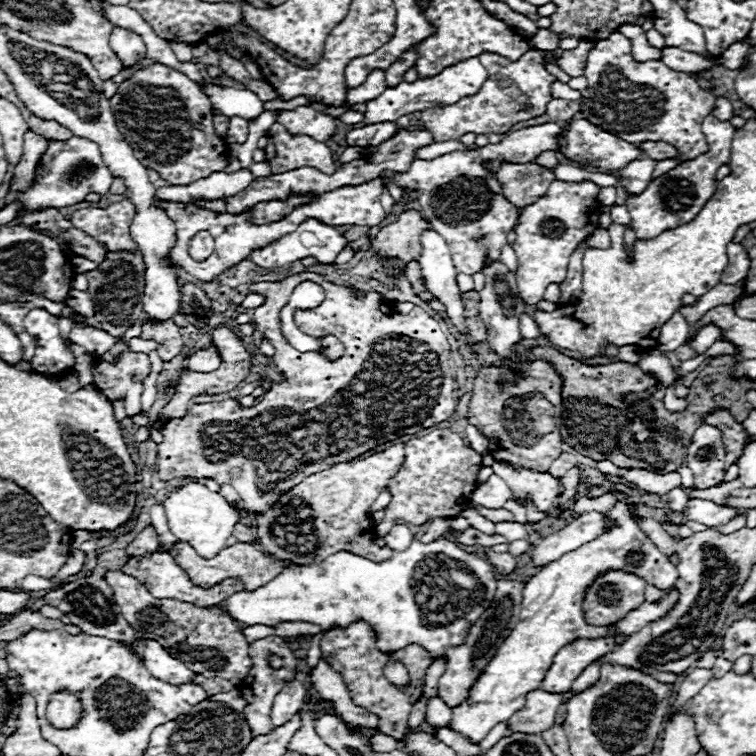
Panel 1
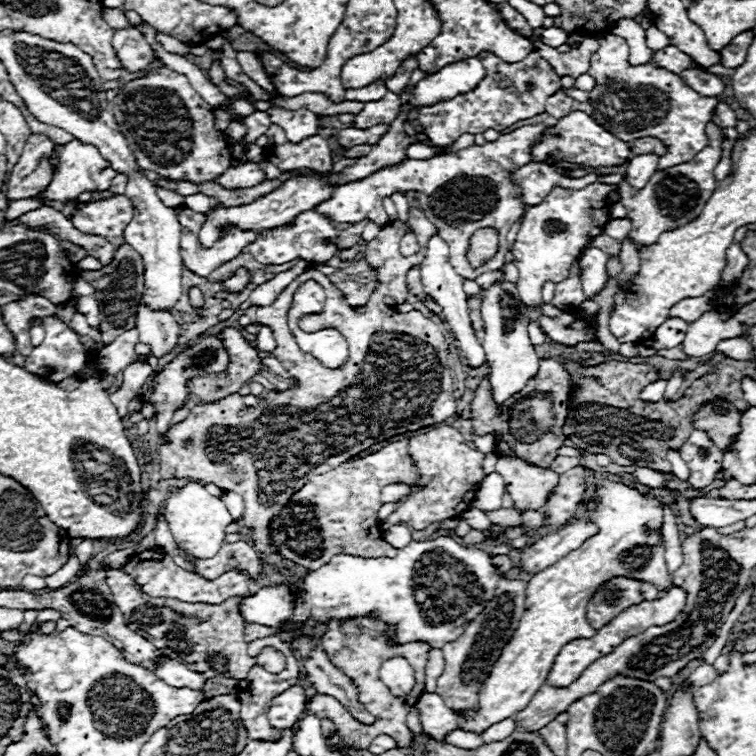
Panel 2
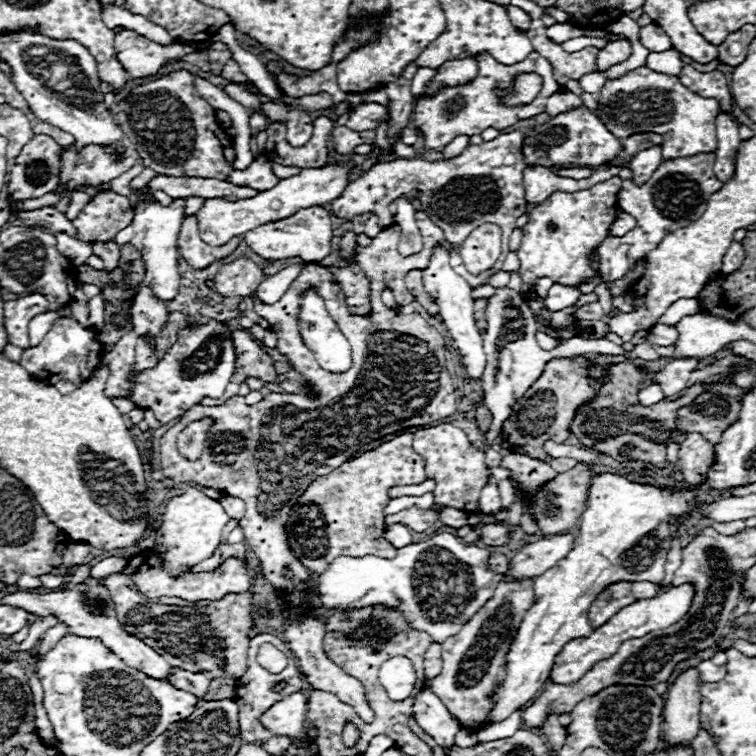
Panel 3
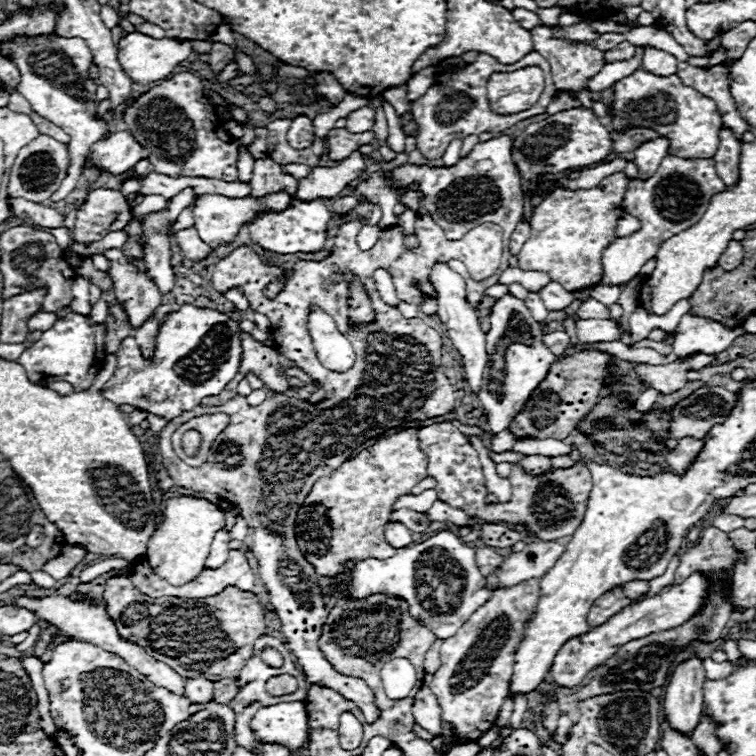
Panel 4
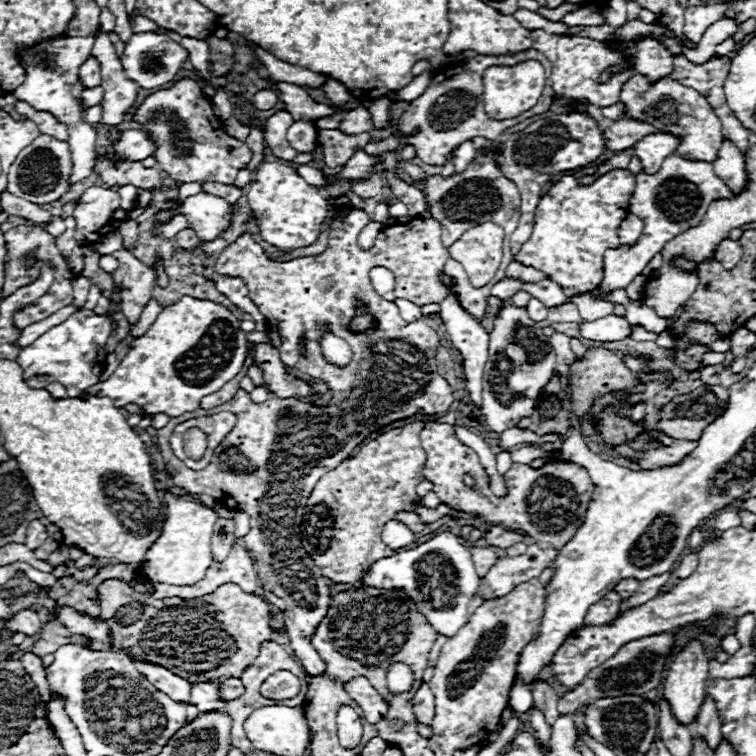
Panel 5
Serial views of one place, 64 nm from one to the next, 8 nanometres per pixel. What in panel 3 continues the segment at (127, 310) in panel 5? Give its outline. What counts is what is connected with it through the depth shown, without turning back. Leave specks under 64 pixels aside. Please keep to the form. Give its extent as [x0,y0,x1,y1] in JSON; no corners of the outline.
[92,240,168,338]

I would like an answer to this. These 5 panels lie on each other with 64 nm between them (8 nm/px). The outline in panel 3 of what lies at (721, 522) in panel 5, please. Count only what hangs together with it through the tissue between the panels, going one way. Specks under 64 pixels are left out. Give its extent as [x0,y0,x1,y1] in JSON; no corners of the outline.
[712,520,746,536]

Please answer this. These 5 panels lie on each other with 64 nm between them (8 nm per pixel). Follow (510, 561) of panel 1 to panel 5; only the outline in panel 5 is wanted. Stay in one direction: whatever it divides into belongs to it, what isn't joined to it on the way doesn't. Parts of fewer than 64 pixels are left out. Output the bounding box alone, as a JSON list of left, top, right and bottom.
[470,547,498,576]

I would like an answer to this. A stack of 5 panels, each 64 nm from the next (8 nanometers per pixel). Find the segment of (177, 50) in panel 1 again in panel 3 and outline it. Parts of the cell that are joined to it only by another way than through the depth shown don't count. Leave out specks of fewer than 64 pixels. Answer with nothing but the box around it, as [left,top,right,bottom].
[102,6,172,44]

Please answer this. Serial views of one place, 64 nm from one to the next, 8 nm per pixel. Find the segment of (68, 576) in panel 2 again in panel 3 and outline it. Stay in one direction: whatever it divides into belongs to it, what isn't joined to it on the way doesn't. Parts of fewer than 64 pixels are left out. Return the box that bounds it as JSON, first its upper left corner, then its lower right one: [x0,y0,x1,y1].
[40,566,76,590]

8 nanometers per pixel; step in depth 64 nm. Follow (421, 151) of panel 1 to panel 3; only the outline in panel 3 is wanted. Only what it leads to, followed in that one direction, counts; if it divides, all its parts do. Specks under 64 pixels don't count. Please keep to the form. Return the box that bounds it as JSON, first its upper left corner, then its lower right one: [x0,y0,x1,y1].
[393,139,418,159]

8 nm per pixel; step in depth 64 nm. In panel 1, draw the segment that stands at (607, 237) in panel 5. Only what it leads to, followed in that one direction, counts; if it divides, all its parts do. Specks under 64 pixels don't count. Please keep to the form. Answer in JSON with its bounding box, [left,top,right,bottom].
[514,180,600,304]

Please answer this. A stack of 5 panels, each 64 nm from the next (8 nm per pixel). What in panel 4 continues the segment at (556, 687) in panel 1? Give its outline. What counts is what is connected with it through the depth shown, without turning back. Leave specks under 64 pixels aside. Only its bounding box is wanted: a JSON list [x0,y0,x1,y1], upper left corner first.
[550,574,708,686]

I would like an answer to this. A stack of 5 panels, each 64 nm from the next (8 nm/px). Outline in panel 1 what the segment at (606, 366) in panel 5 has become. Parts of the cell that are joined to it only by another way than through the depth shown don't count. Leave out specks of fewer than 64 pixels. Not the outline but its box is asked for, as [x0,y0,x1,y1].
[468,360,562,472]

